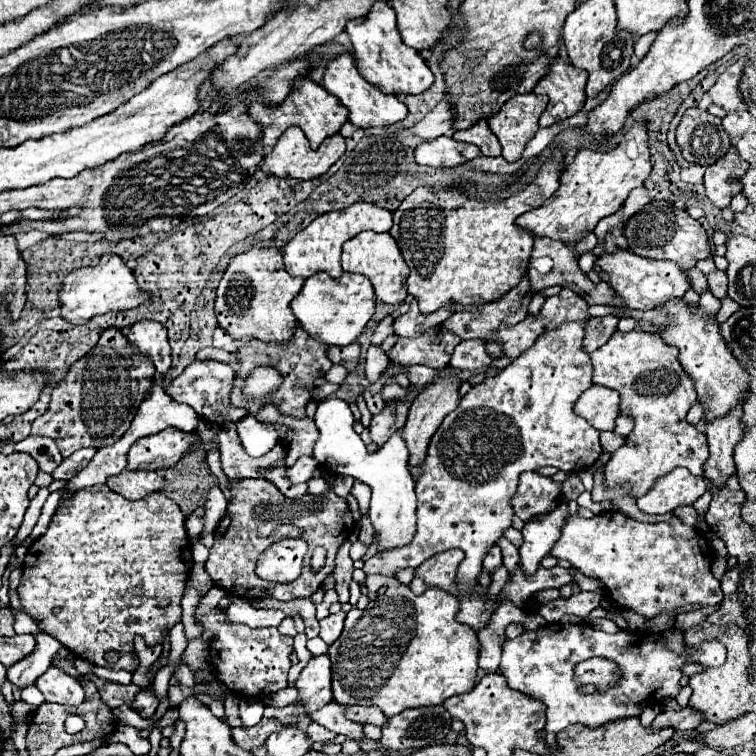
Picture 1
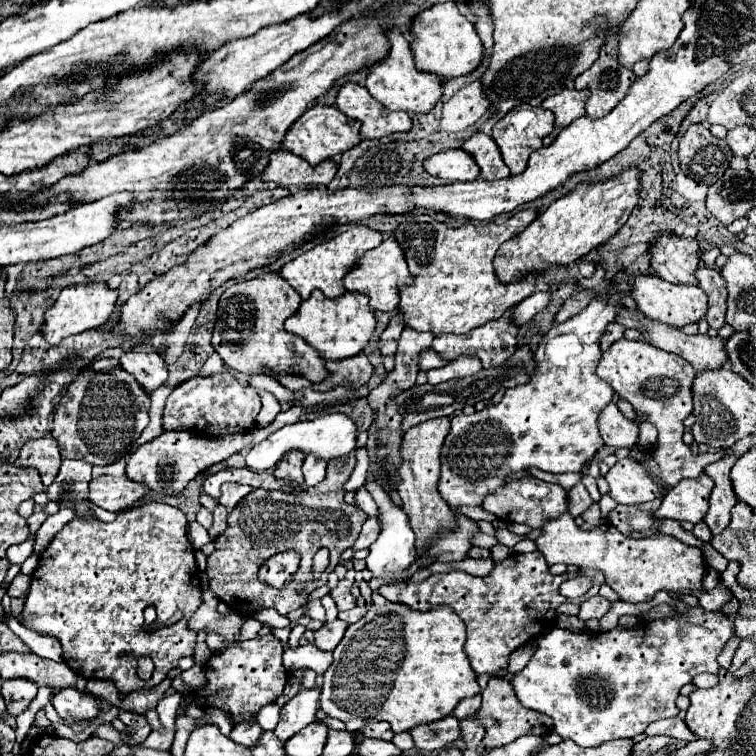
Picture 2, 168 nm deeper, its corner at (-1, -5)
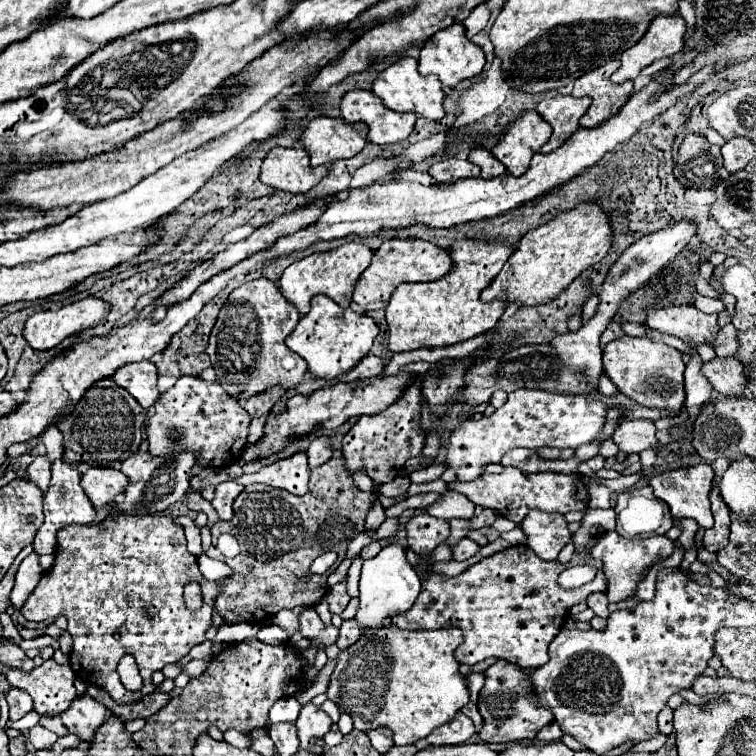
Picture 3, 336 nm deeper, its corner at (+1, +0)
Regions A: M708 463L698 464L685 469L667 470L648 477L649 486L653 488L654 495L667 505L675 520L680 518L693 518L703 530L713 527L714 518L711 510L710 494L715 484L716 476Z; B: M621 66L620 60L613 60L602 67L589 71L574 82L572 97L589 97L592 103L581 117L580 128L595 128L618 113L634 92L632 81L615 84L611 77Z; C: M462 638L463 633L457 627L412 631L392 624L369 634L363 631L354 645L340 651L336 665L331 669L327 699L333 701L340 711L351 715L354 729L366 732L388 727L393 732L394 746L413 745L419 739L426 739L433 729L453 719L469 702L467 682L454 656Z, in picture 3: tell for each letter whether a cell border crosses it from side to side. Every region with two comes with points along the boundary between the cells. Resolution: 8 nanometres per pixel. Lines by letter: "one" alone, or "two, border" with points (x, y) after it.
A: one
B: one
C: one

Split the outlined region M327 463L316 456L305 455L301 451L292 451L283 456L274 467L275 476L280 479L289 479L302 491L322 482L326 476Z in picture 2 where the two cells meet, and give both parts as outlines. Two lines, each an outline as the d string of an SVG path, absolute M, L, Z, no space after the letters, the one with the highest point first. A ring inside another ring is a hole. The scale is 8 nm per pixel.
M292 451L283 456L274 467L275 476L280 479L289 479L296 487L306 490L303 480L302 465L306 455L301 451Z
M306 455L303 465L302 474L306 488L315 486L322 482L326 476L327 463L319 460L316 456Z

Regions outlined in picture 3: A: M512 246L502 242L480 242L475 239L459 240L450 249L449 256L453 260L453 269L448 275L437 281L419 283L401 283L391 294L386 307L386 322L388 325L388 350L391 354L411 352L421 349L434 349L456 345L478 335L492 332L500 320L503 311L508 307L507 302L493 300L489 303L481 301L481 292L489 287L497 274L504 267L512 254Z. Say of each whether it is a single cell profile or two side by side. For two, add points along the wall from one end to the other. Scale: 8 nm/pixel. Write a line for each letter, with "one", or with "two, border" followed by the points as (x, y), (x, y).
A: one

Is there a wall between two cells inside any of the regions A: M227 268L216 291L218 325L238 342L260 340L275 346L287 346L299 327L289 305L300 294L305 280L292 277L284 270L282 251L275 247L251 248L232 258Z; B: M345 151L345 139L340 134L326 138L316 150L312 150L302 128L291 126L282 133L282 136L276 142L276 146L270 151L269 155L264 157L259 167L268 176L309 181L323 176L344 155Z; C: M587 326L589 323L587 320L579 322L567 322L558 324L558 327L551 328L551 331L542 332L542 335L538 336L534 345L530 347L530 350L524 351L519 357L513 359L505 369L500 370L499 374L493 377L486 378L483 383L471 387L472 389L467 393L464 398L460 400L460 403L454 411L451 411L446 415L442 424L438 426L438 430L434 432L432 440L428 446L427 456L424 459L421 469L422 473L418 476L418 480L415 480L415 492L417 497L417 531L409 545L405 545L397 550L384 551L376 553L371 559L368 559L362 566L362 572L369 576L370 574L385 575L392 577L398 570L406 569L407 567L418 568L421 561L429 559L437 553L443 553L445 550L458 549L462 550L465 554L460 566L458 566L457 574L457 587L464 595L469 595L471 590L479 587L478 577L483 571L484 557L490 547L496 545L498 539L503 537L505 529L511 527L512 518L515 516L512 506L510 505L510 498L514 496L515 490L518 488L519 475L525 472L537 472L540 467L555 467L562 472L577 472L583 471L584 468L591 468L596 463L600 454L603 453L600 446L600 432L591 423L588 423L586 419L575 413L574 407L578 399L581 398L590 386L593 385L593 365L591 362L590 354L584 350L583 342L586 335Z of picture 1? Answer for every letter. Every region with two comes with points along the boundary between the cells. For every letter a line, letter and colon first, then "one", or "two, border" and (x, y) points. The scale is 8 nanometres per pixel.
A: one
B: one
C: one

